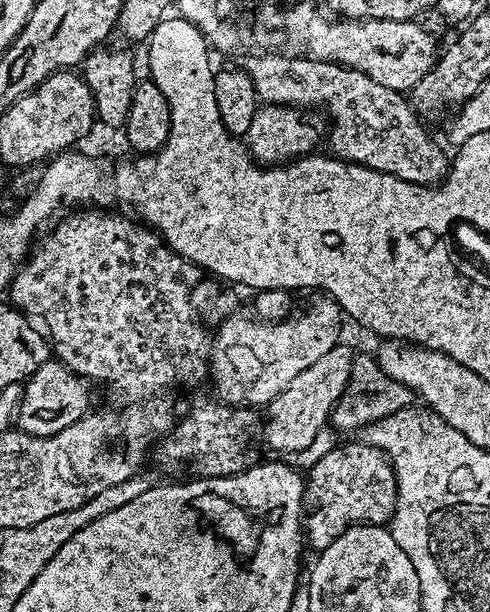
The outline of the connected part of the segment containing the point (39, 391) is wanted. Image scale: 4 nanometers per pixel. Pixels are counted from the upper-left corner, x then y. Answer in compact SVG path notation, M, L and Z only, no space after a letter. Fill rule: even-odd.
M49 358L38 364L34 374L23 385L18 415L14 420L15 427L27 436L53 436L66 430L66 426L78 422L89 411L84 387L85 381L75 376L59 360Z

